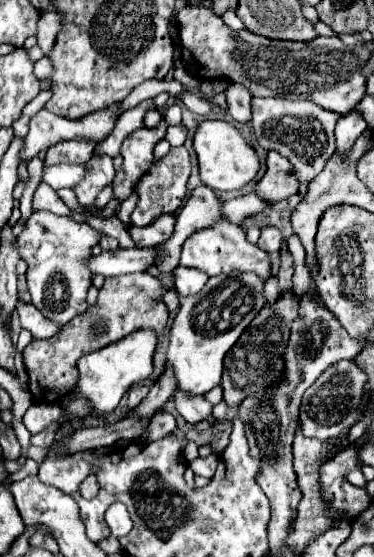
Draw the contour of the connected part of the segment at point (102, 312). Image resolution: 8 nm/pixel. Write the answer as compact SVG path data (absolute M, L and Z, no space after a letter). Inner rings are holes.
M134 272L124 276L106 278L98 300L94 306L90 306L84 314L78 314L74 320L64 324L58 334L54 334L48 340L32 340L24 348L24 366L28 372L28 390L32 394L34 404L54 404L68 392L72 392L72 386L78 378L76 362L96 352L104 346L110 346L122 338L126 338L132 332L138 330L152 330L156 336L160 336L168 322L168 308L162 304L162 294L170 288L164 286L156 276L148 272Z

